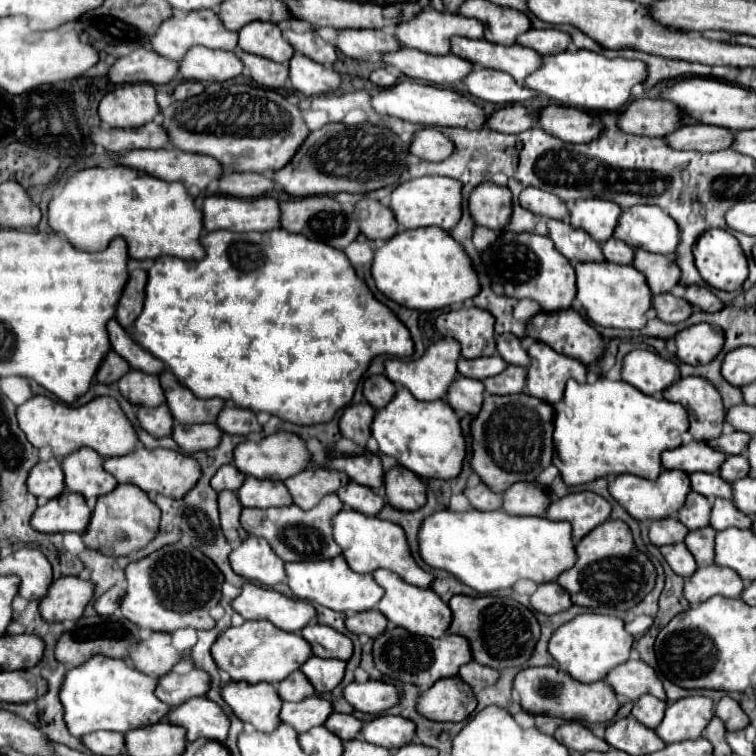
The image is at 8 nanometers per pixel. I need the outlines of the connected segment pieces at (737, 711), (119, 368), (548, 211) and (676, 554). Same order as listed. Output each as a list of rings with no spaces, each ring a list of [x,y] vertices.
[[[723,696],[717,704],[715,704],[715,716],[721,718],[725,722],[725,728],[727,730],[741,730],[749,724],[749,718],[747,714],[741,710],[741,706],[729,698],[729,696]]]
[[[111,350],[111,352],[103,358],[103,362],[101,362],[95,378],[97,378],[97,382],[101,382],[101,384],[113,384],[113,382],[117,382],[127,370],[129,370],[129,364],[127,364],[119,354],[115,354],[115,352]]]
[[[527,186],[523,188],[523,192],[519,194],[519,204],[537,214],[537,216],[547,216],[547,218],[559,218],[565,220],[567,218],[567,206],[561,198],[557,198],[551,192],[539,190],[535,186]]]
[[[683,542],[669,544],[669,546],[661,546],[659,550],[661,550],[663,558],[667,560],[667,564],[671,566],[671,570],[675,574],[687,578],[687,576],[691,576],[697,570],[695,558],[693,558],[693,554],[687,550],[687,546]]]

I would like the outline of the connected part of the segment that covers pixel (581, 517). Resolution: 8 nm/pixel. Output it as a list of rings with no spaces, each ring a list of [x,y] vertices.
[[[595,492],[567,494],[547,508],[549,520],[567,520],[573,526],[573,542],[577,544],[585,534],[609,518],[611,504]]]

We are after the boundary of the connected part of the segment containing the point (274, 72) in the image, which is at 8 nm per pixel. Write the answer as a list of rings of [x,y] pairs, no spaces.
[[[235,50],[235,54],[239,56],[239,60],[243,62],[243,66],[249,70],[249,76],[265,86],[265,88],[283,88],[287,84],[287,64],[279,64],[273,60],[267,60],[263,56],[255,56],[255,54],[247,54],[243,50]]]

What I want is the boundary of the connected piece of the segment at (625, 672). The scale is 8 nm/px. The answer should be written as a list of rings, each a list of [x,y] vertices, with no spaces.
[[[627,660],[615,666],[605,676],[605,682],[615,690],[615,694],[631,698],[631,702],[635,702],[643,694],[653,694],[665,700],[663,686],[655,676],[655,670],[643,660]]]

